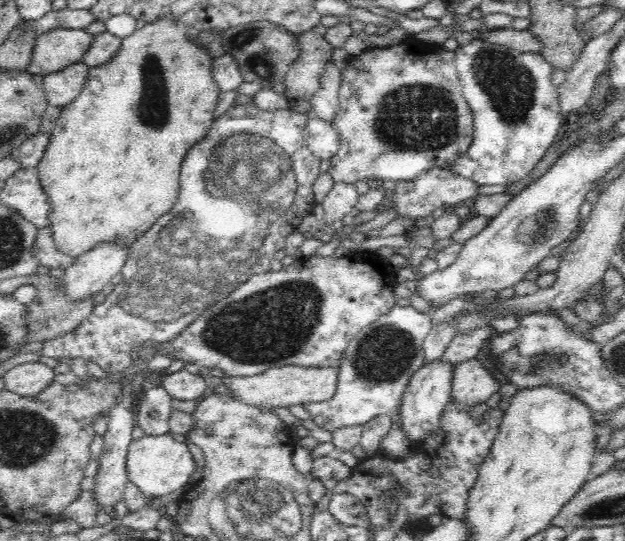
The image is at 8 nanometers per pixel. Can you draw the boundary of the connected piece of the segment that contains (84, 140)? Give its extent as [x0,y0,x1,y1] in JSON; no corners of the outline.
[39,18,221,258]

